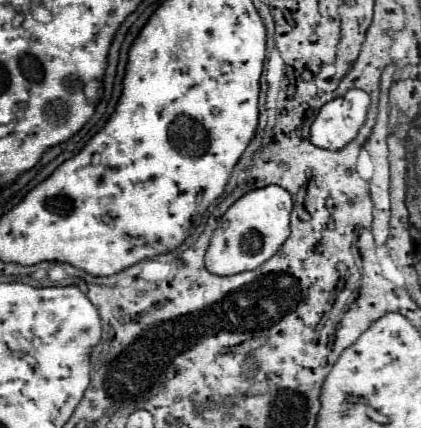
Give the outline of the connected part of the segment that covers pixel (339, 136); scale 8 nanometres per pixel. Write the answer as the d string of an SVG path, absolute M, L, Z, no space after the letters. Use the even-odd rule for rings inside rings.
M348 90L344 96L326 102L310 130L310 140L318 148L340 150L344 148L366 120L370 96L364 90Z

